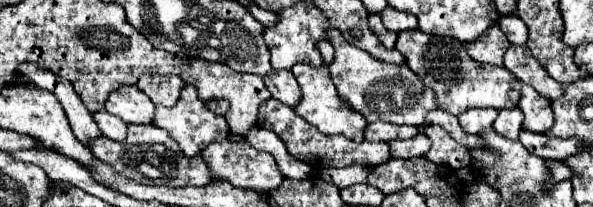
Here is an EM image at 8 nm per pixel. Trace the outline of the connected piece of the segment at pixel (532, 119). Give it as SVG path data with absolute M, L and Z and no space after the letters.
M520 80L512 82L512 86L516 86L516 90L520 90L520 102L518 108L524 112L524 122L522 128L532 130L532 132L546 132L548 128L552 128L554 124L554 114L550 108L550 100L544 98L542 94L538 94L532 86L522 84Z

